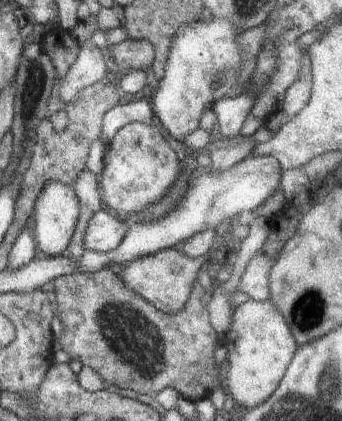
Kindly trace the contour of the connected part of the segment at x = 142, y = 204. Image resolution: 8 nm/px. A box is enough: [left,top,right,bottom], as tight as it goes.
[99,122,183,219]

